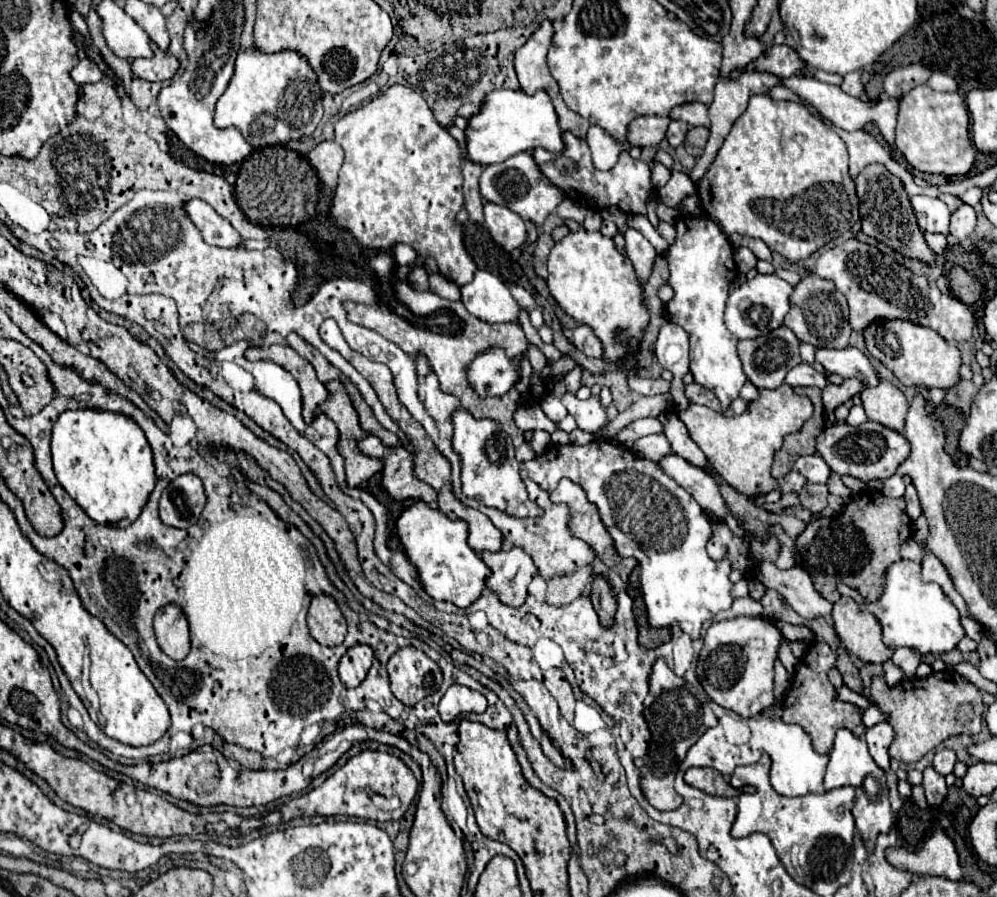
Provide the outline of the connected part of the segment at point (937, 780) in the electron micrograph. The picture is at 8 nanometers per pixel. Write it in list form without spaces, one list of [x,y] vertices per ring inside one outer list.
[[[932,767],[924,769],[924,783],[922,783],[922,787],[926,791],[926,801],[928,801],[930,807],[938,807],[946,799],[944,777],[938,775]]]

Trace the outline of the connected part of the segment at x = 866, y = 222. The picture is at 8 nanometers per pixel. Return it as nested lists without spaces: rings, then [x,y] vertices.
[[[872,163],[872,165],[864,167],[854,181],[856,181],[858,199],[860,199],[862,231],[870,237],[884,241],[890,247],[896,247],[898,251],[902,251],[902,255],[930,263],[934,259],[934,253],[930,251],[930,247],[926,245],[926,241],[922,237],[922,231],[918,229],[914,211],[910,207],[908,195],[904,191],[900,179],[896,179],[884,165]]]

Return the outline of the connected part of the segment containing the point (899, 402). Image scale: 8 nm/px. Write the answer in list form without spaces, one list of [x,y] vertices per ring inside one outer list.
[[[880,379],[876,387],[862,387],[860,399],[870,421],[882,423],[896,431],[904,431],[908,401],[896,385]]]

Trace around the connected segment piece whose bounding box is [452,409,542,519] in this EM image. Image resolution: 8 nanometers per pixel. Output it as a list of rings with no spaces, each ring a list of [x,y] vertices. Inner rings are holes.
[[[464,409],[452,415],[452,423],[454,423],[452,449],[454,453],[460,455],[462,465],[462,493],[488,507],[504,511],[516,519],[542,515],[542,509],[528,499],[526,487],[518,473],[520,463],[514,457],[512,439],[502,431],[502,427],[490,419],[474,419]]]

